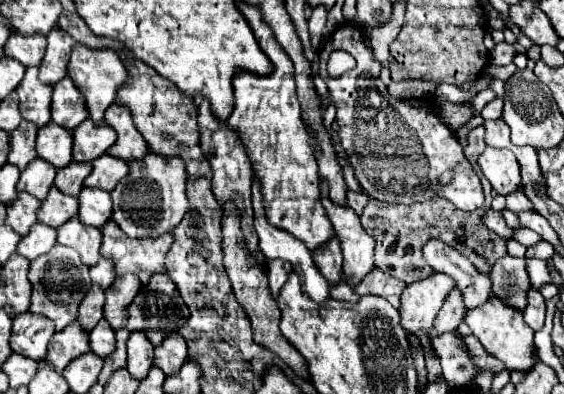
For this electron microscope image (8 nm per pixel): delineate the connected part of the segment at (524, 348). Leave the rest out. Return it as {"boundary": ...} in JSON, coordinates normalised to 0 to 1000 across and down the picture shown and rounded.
{"boundary":[[[871,746],[863,766],[846,782],[832,782],[824,797],[824,817],[835,832],[839,853],[856,873],[863,898],[878,904],[895,924],[899,939],[938,939],[945,929],[945,838],[927,812],[927,792],[895,772],[888,756]]]}

